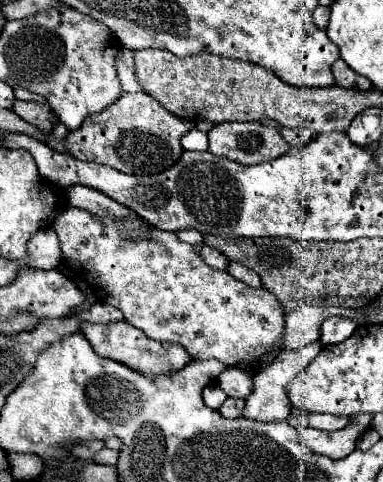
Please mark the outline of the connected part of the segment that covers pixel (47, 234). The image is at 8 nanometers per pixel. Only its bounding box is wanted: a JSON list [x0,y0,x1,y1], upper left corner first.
[29,227,61,269]

